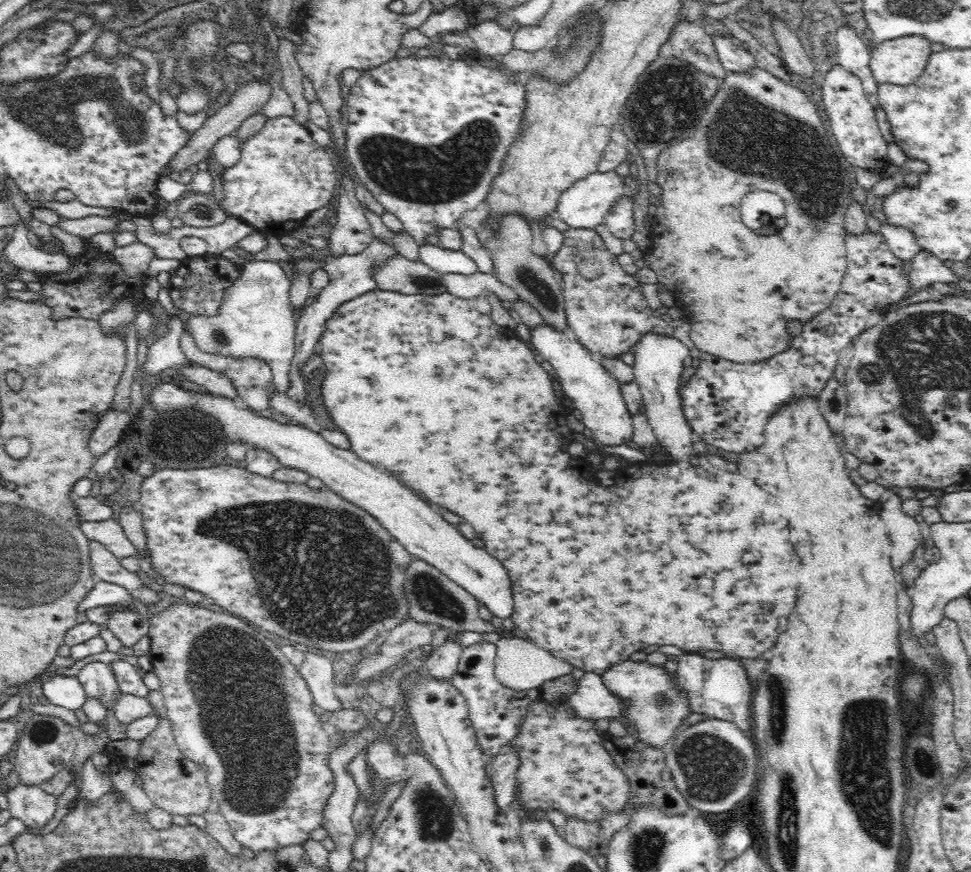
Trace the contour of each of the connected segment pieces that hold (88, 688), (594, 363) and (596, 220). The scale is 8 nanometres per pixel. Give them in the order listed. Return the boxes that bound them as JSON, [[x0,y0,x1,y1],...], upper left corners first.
[[77,659,125,713],[529,322,634,447],[555,172,628,231]]

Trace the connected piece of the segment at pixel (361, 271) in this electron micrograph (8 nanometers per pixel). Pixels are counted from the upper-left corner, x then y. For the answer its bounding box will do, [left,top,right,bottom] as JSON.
[295,238,402,348]

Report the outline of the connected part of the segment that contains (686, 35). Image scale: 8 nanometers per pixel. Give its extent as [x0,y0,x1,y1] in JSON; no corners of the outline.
[668,20,729,79]

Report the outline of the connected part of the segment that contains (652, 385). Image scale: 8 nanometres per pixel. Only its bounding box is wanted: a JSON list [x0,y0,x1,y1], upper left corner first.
[633,338,694,460]

